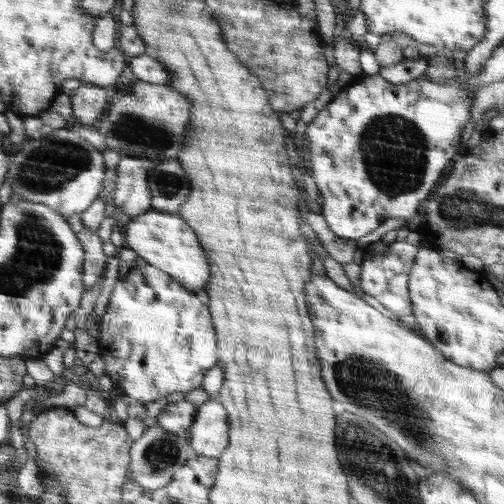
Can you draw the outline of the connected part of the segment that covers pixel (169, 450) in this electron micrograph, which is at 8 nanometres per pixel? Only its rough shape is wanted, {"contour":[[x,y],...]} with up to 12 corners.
{"contour":[[146,428],[129,450],[129,477],[148,490],[197,454],[190,432]]}

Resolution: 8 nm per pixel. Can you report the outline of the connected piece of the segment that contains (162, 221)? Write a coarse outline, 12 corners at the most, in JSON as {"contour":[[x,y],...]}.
{"contour":[[151,209],[126,244],[187,290],[206,291],[210,263],[176,213]]}

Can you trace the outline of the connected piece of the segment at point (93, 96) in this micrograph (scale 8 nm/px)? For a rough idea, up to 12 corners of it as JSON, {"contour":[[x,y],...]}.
{"contour":[[82,83],[70,94],[72,124],[90,126],[111,91]]}

